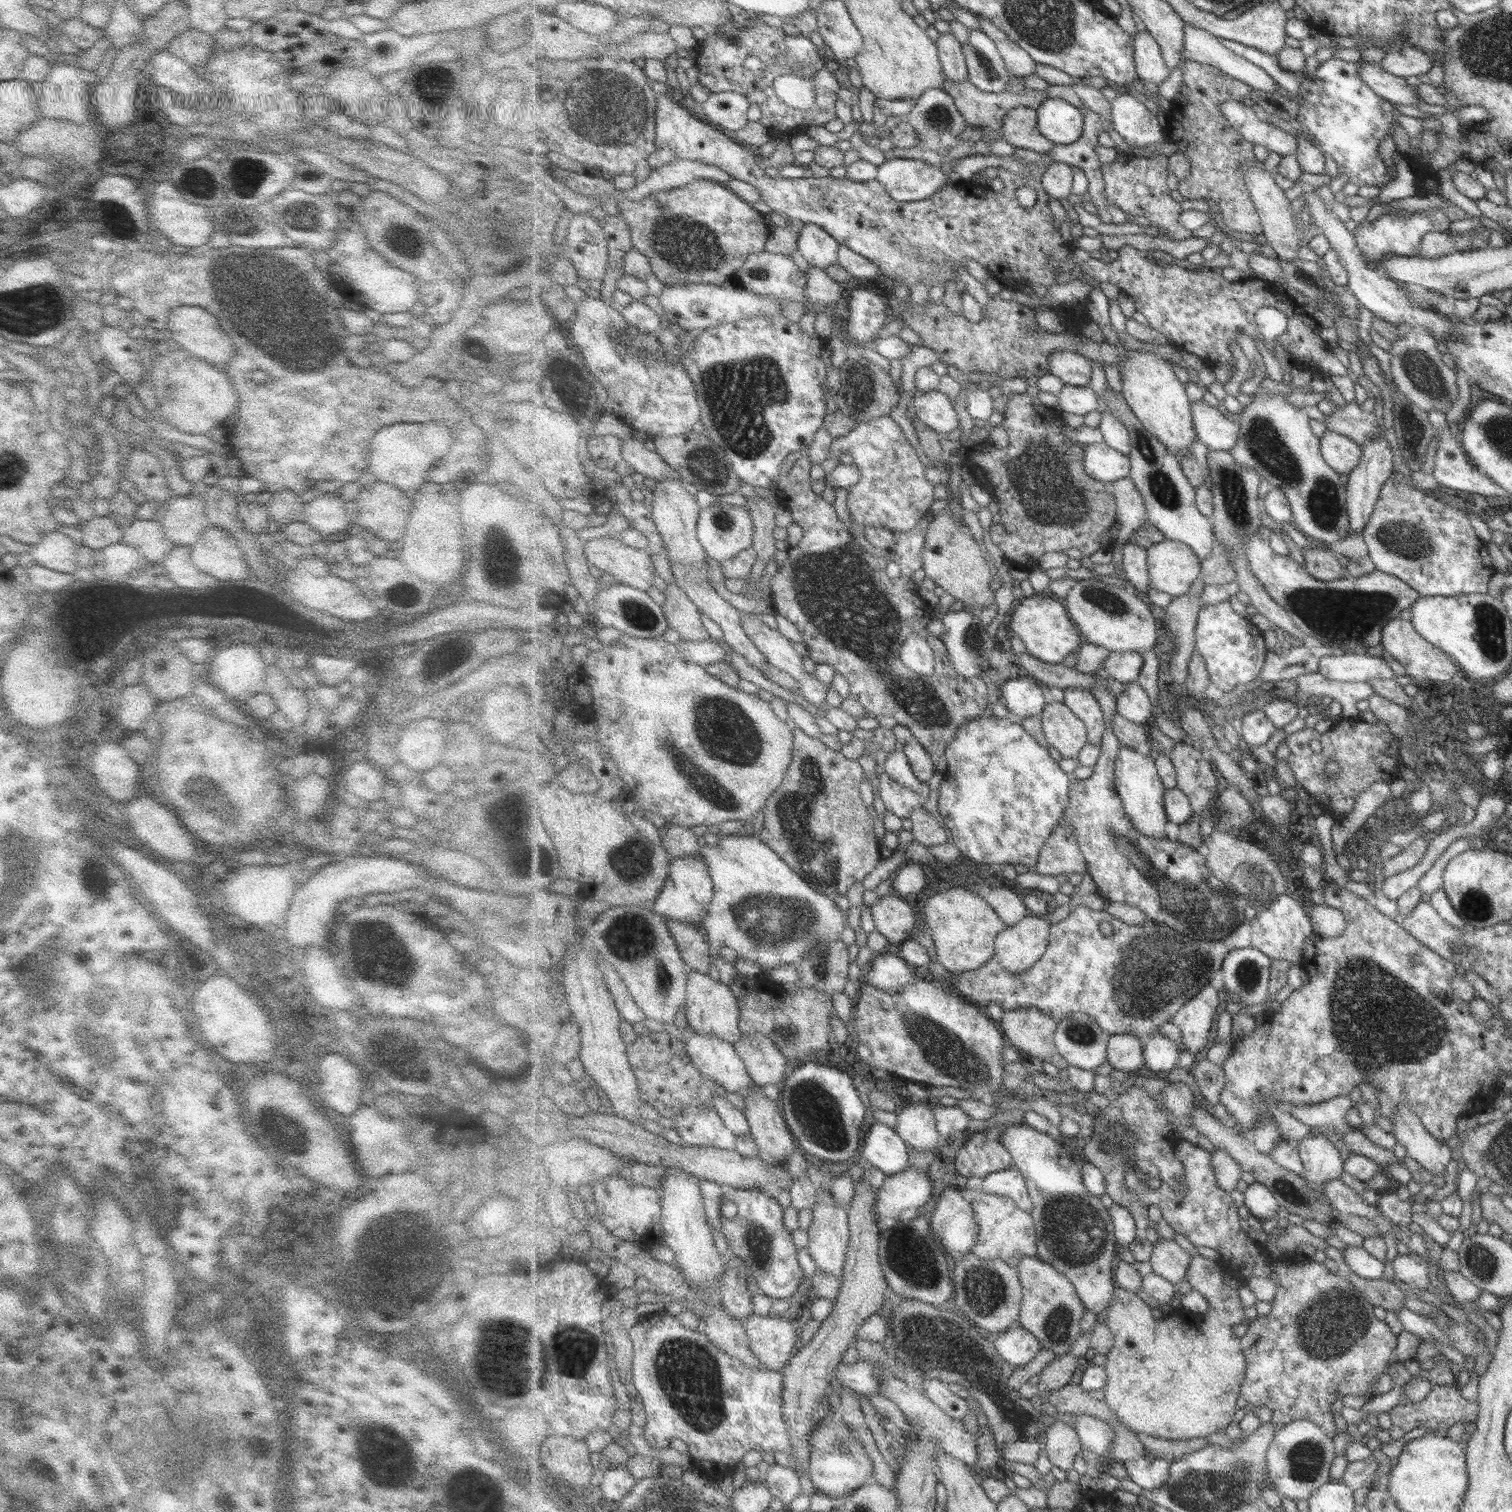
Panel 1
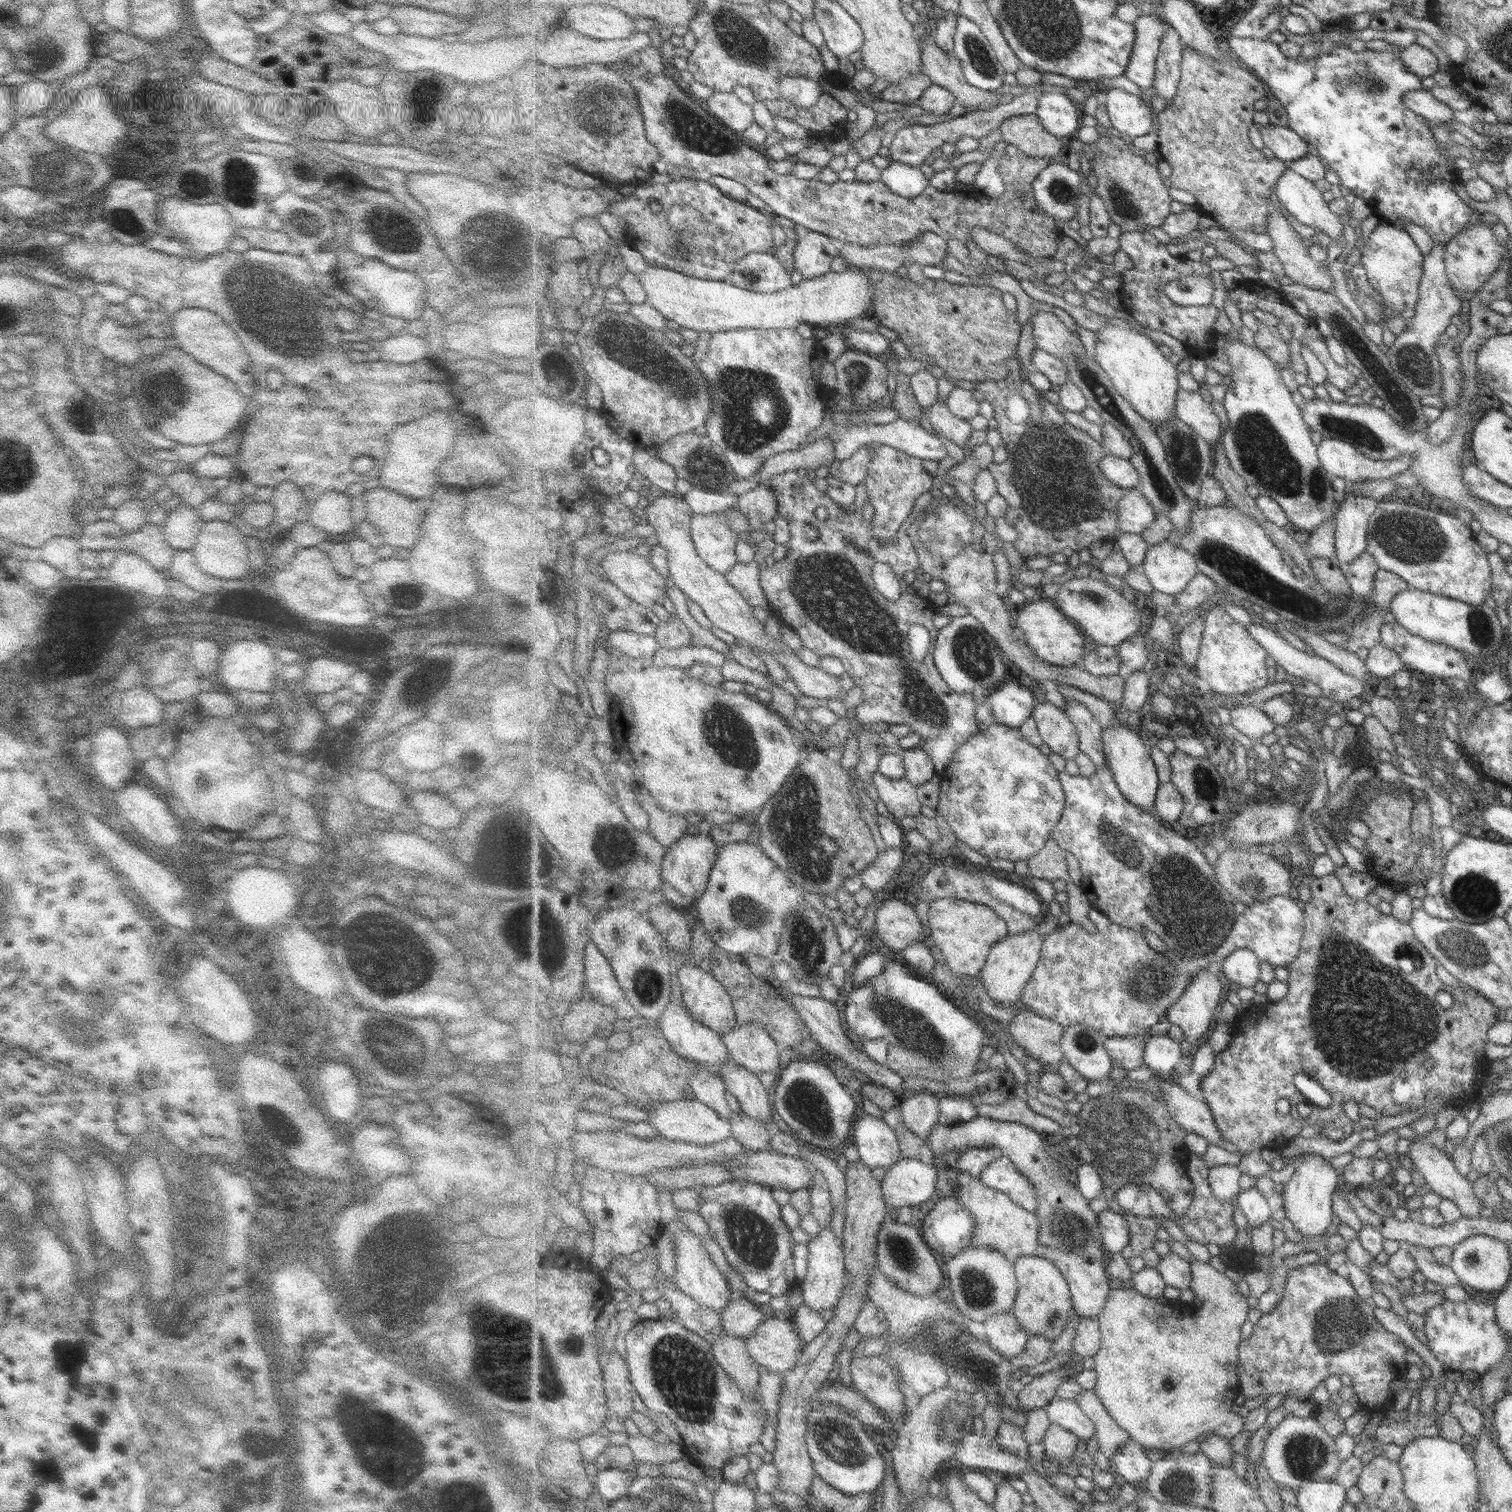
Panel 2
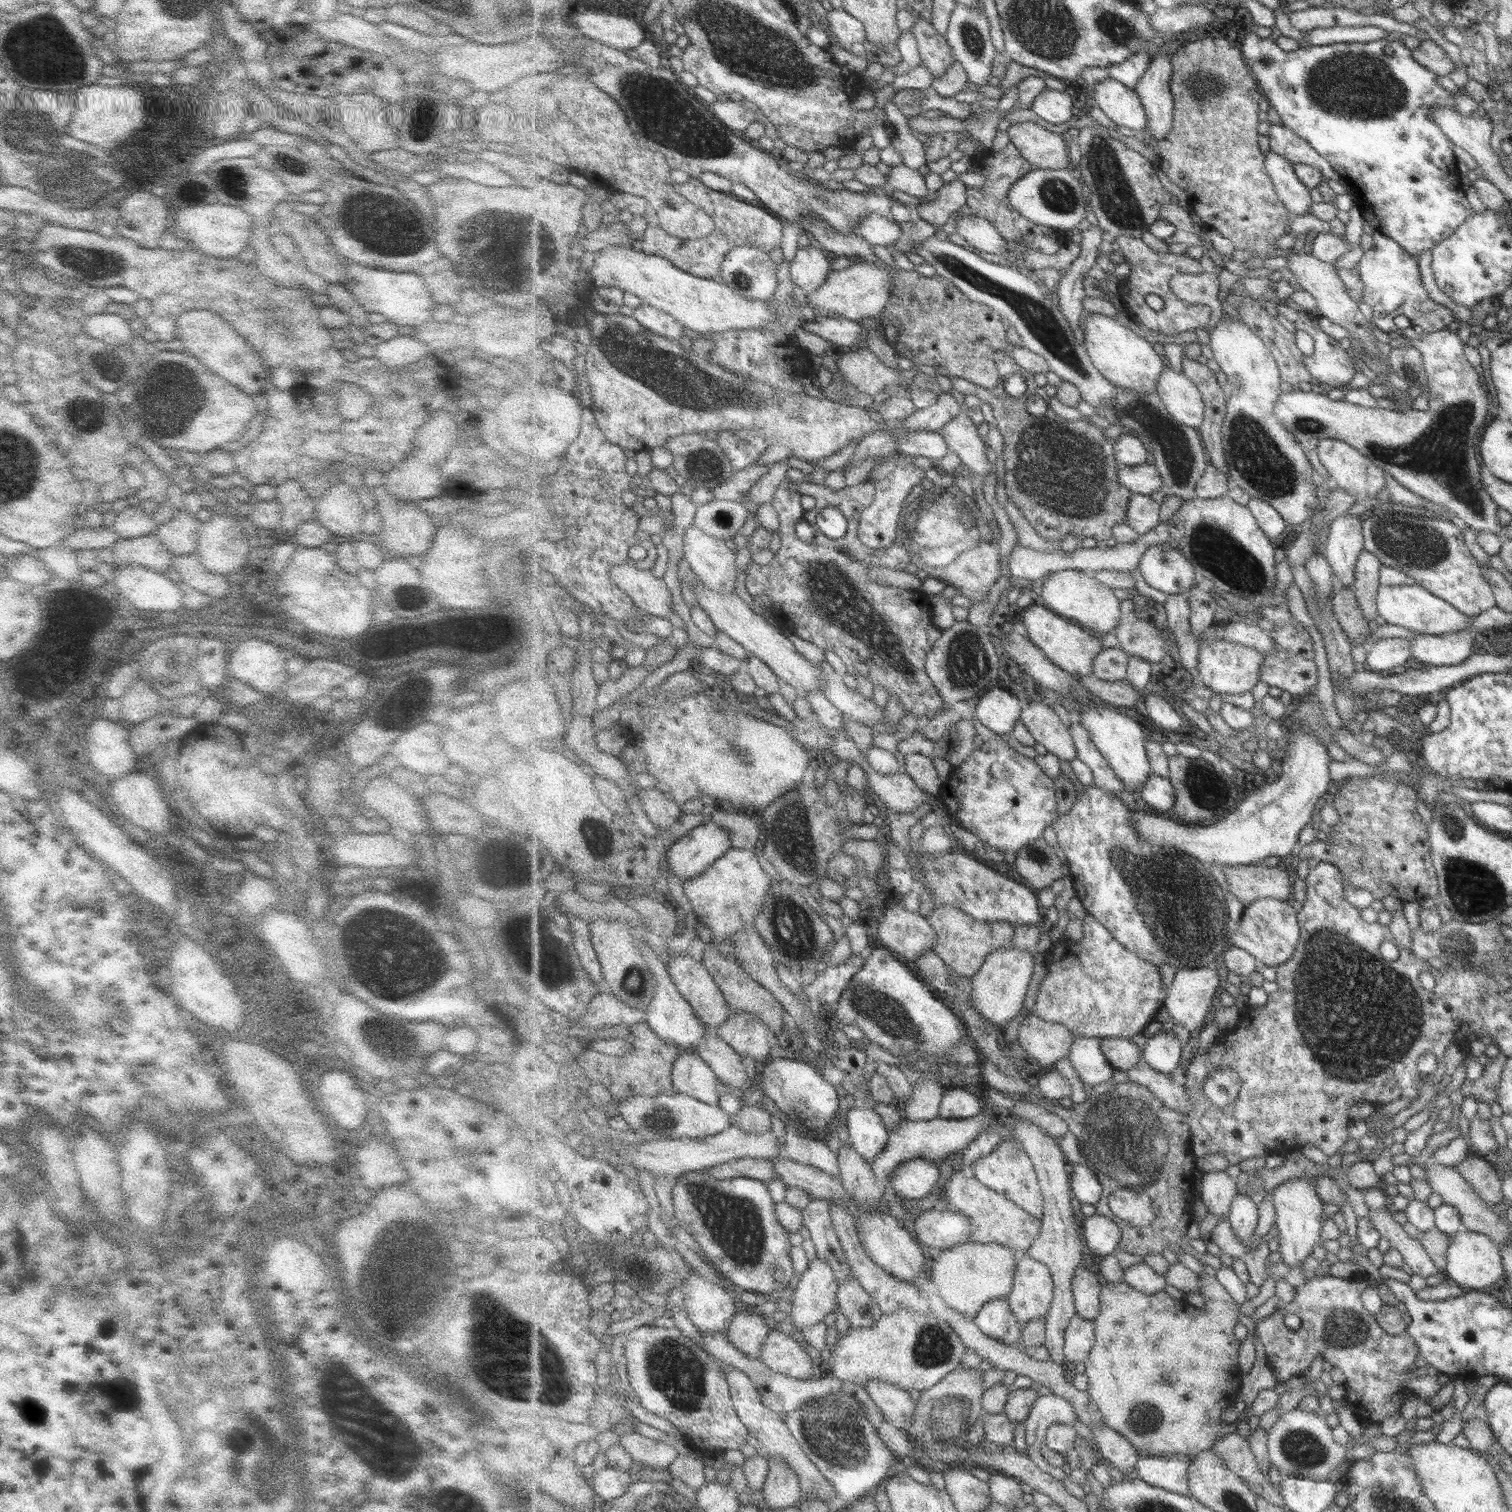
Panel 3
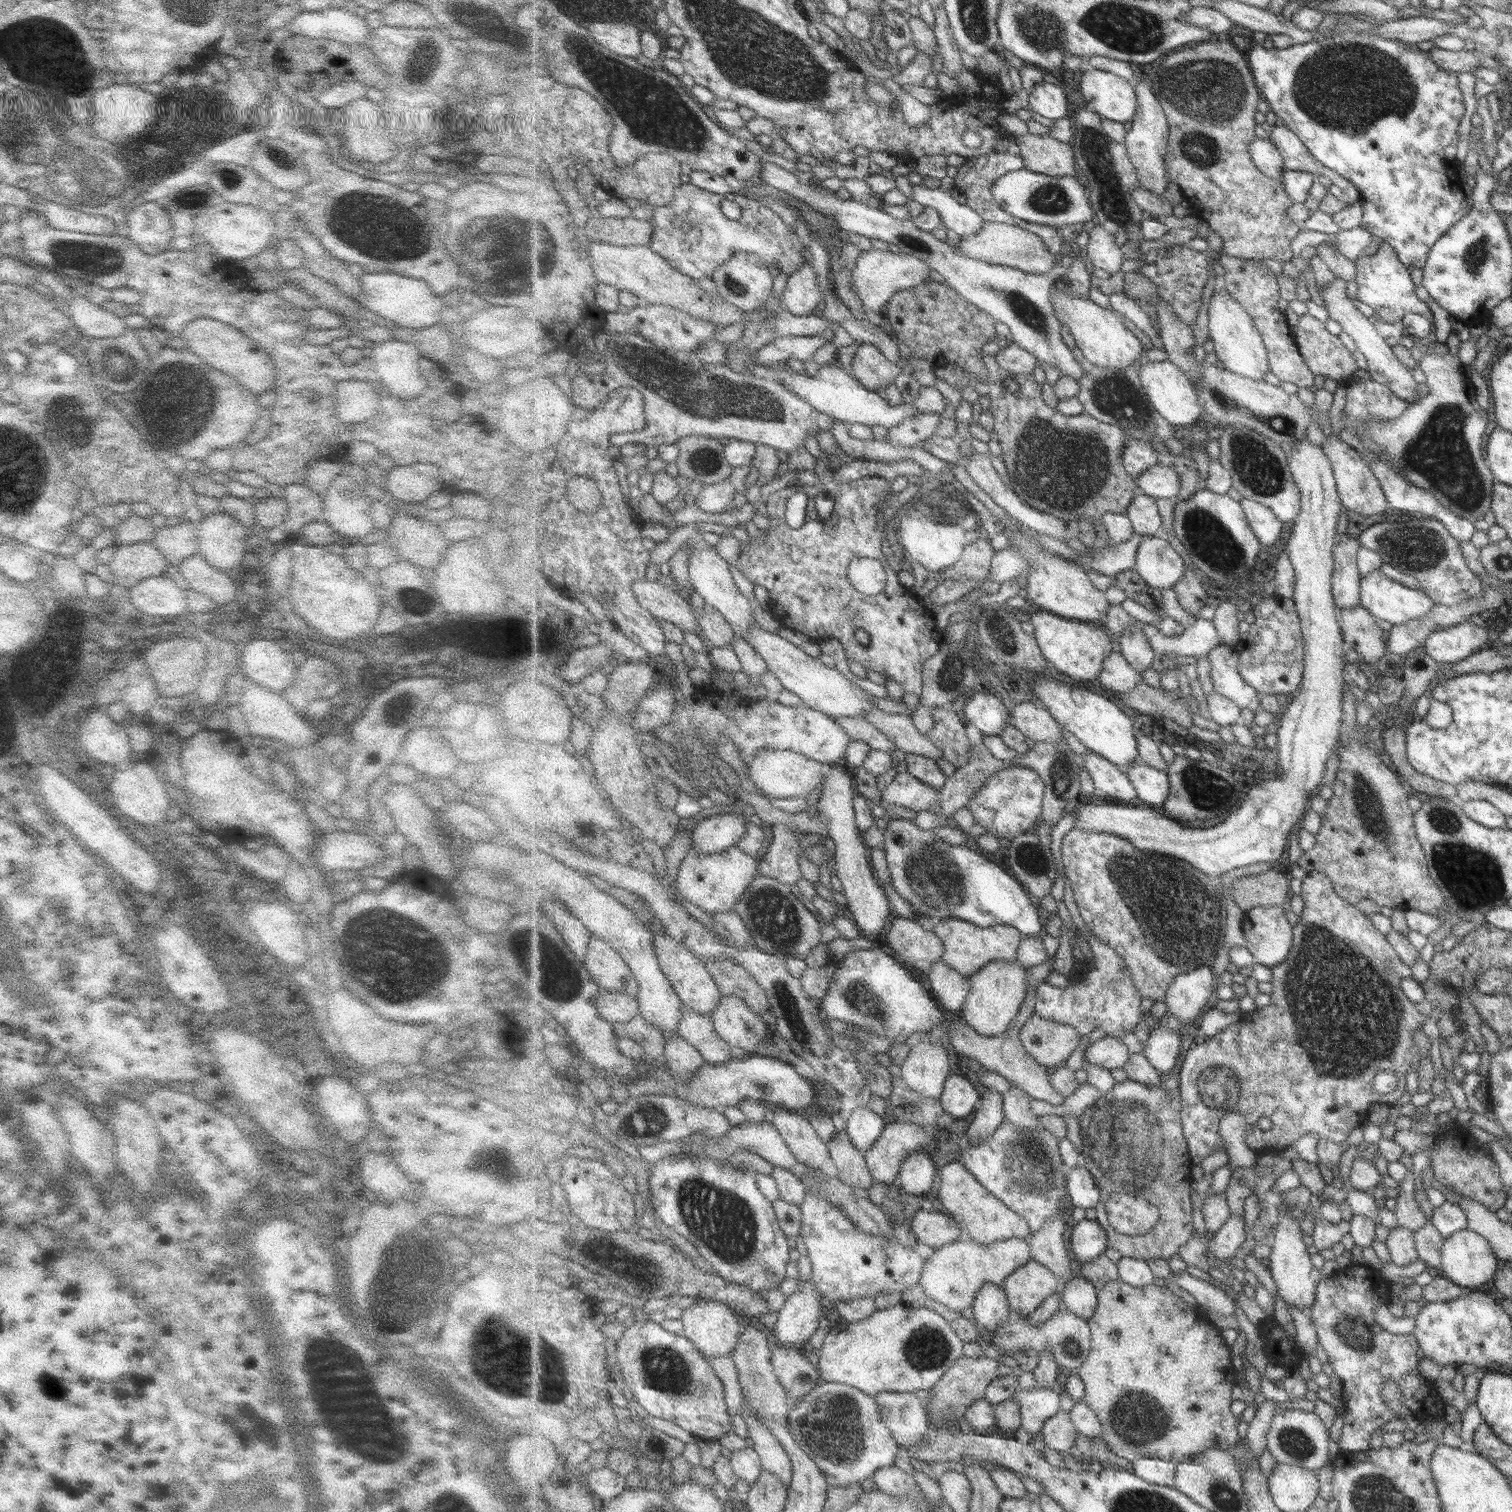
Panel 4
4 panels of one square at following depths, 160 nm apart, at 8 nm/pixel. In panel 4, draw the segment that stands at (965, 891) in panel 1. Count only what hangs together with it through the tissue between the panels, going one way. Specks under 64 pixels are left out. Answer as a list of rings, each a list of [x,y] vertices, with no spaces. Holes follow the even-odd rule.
[[[956,918],[939,920],[934,923],[933,930],[945,946],[942,962],[967,977],[980,972],[991,962],[1017,960],[1019,946],[1025,938],[1018,928],[1012,926],[999,924],[994,927],[981,928],[979,925]]]

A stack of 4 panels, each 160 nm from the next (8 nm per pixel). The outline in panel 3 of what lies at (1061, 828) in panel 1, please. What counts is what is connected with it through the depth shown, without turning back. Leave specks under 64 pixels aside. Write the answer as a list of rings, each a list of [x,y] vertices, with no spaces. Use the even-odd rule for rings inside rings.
[[[1043,838],[1023,847],[1016,856],[1015,867],[1027,886],[1040,891],[1064,879],[1063,864],[1056,854],[1056,848]]]

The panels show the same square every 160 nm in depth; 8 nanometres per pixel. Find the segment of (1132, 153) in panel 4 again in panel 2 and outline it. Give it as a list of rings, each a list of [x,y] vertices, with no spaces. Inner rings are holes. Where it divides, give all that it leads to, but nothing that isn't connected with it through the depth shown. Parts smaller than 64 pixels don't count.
[[[1167,23],[1158,56],[1156,82],[1150,93],[1163,98],[1173,98],[1177,94],[1182,77],[1184,49],[1180,34]]]

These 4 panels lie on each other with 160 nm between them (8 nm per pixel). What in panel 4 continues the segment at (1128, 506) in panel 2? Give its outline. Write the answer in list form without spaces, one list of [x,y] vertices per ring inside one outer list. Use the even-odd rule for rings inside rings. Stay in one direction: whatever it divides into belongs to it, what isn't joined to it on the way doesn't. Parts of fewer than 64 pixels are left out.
[[[1138,494],[1128,507],[1126,515],[1130,518],[1134,531],[1139,535],[1159,536],[1163,533],[1163,522],[1157,510],[1155,497]]]

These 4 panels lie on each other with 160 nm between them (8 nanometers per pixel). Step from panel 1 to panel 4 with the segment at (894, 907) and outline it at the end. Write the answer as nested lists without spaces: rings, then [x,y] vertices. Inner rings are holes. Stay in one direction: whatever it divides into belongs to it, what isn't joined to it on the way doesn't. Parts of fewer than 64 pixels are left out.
[[[893,916],[882,942],[901,957],[904,964],[925,974],[942,961],[945,946],[934,930],[925,930],[915,918]]]

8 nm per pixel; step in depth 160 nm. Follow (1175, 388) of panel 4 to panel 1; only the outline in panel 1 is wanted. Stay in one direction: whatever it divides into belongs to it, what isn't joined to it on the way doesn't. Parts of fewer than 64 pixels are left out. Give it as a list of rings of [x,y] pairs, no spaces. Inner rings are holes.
[[[1204,400],[1191,403],[1191,416],[1196,436],[1214,451],[1229,451],[1238,445],[1242,426],[1223,416],[1217,408]]]

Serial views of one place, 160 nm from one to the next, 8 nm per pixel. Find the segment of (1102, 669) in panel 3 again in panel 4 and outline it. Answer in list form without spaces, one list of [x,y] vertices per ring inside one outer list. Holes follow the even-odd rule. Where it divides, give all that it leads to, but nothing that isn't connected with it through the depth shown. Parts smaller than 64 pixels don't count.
[[[1113,651],[1103,663],[1103,670],[1098,676],[1101,686],[1112,690],[1115,693],[1131,692],[1135,686],[1142,682],[1140,674],[1131,666],[1131,663],[1124,657],[1122,651]]]

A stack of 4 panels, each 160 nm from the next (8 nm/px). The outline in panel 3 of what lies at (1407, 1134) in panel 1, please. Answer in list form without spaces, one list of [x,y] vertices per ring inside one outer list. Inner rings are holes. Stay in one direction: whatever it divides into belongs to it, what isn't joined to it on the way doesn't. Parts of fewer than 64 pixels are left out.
[[[1429,1159],[1425,1162],[1423,1168],[1425,1168],[1426,1180],[1431,1185],[1432,1192],[1435,1192],[1443,1203],[1458,1211],[1463,1228],[1486,1234],[1499,1248],[1510,1239],[1511,1226],[1509,1223],[1499,1217],[1497,1209],[1486,1205],[1453,1167]]]

